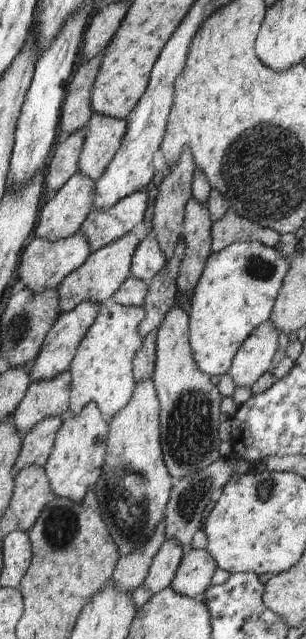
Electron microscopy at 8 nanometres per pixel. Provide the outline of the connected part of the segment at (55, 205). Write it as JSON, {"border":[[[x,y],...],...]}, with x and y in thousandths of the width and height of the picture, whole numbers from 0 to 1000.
{"border":[[[261,268],[239,272],[235,279],[196,297],[186,297],[176,310],[137,322],[131,338],[124,338],[124,354],[118,354],[108,366],[163,379],[219,374],[261,363],[268,349],[304,327],[310,291],[310,282]]]}

